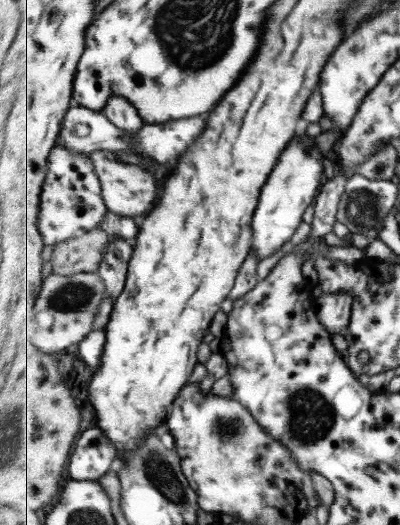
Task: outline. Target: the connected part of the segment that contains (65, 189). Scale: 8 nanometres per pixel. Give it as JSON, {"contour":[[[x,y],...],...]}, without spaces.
{"contour":[[[56,145],[47,161],[48,172],[41,195],[39,229],[43,233],[44,244],[51,249],[55,244],[98,228],[109,210],[104,201],[103,183],[88,154]]]}

